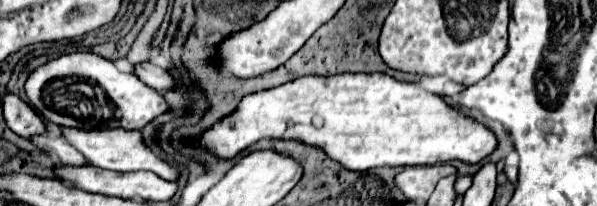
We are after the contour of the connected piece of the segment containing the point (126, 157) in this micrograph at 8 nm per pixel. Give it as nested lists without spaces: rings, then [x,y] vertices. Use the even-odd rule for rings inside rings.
[[[64,129],[64,139],[76,147],[92,165],[100,169],[110,171],[152,171],[164,181],[178,181],[180,173],[170,167],[166,161],[162,161],[158,155],[154,155],[142,141],[142,133],[136,131],[124,131],[124,129],[94,129],[94,131],[76,131],[76,129]]]

